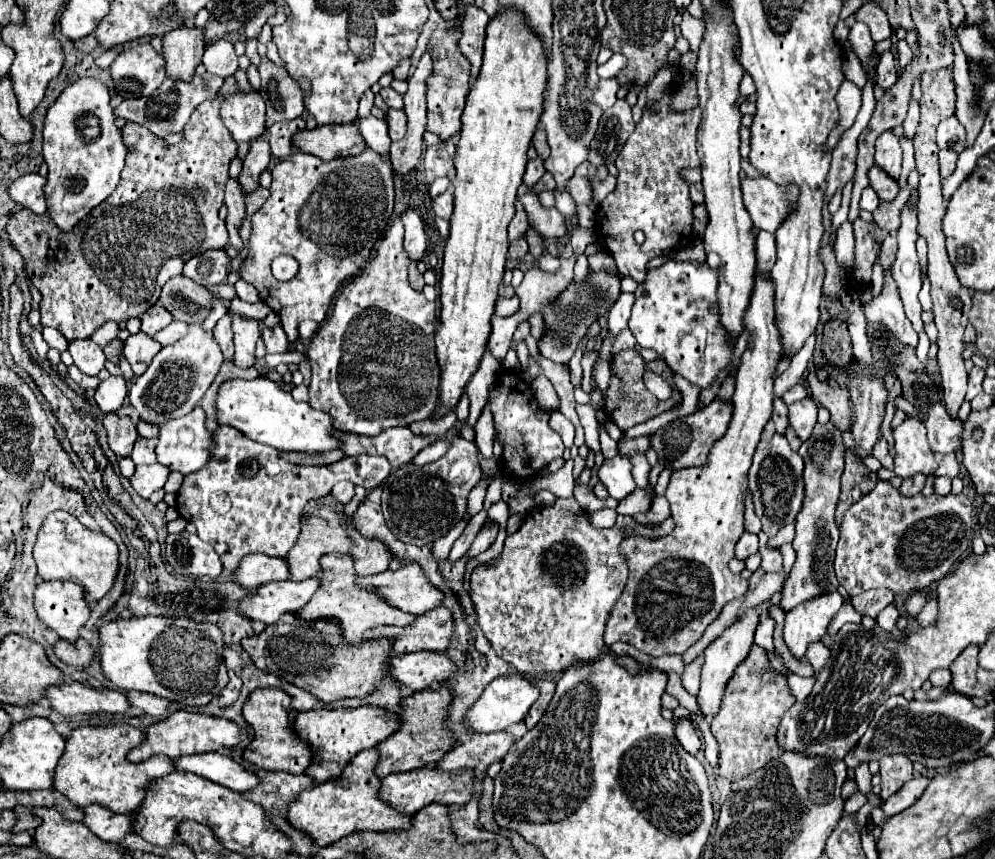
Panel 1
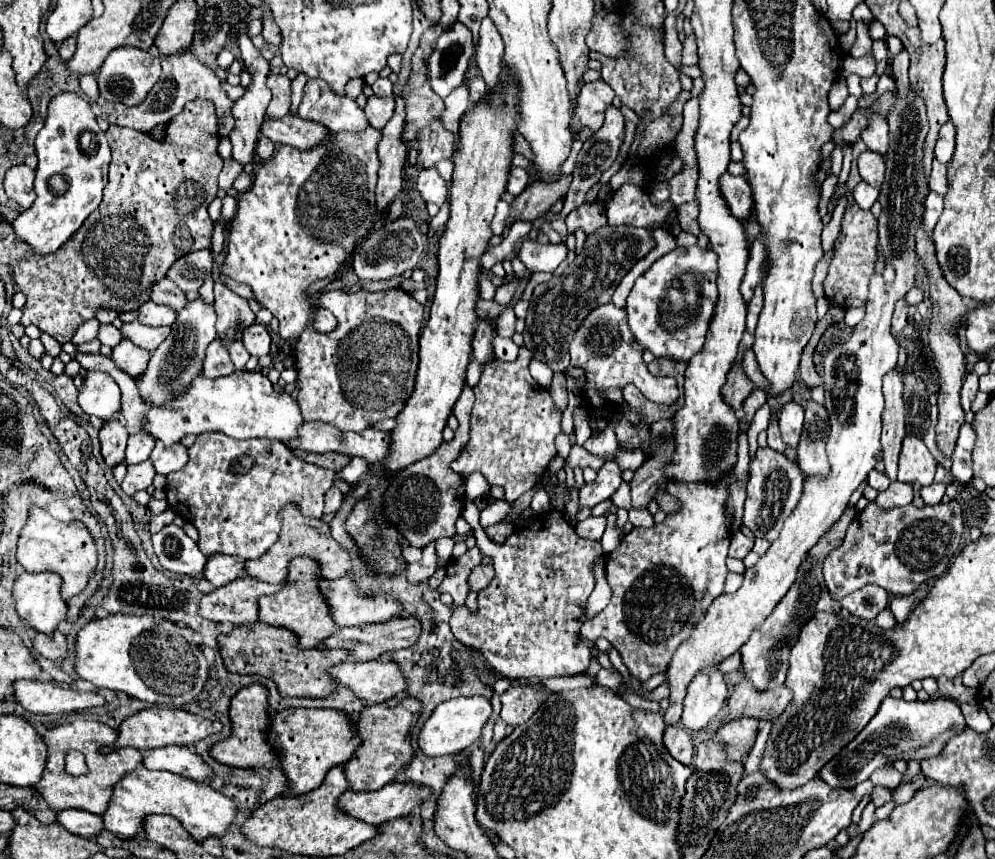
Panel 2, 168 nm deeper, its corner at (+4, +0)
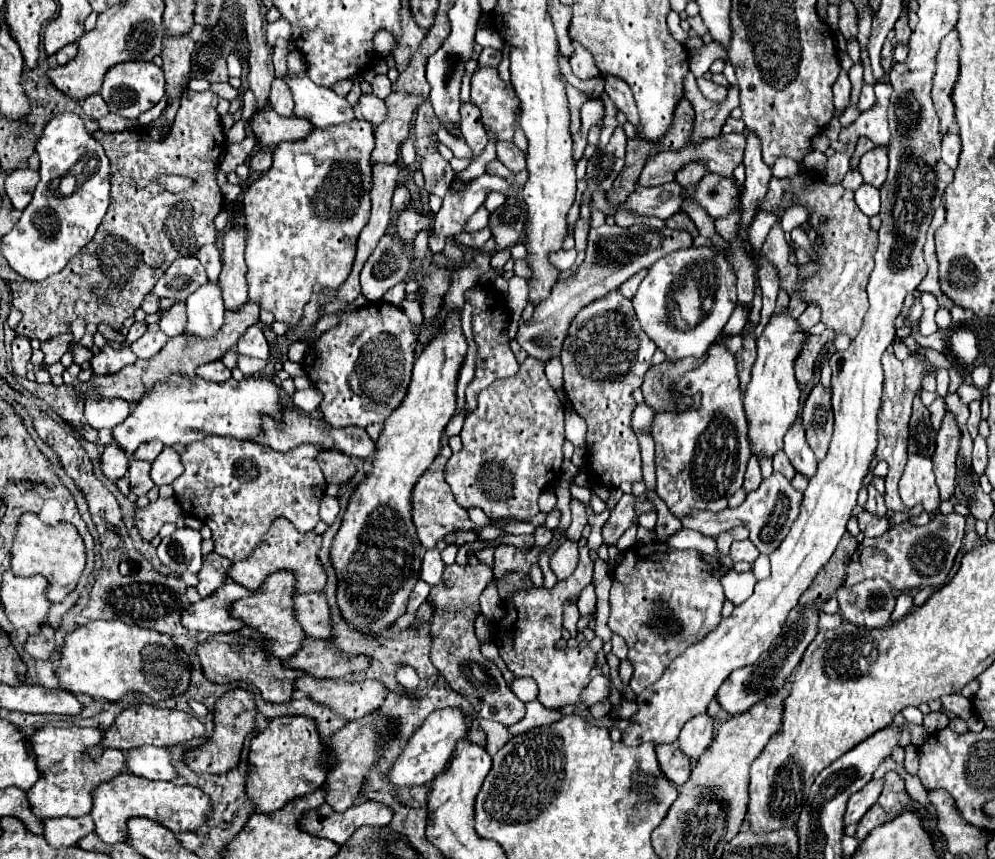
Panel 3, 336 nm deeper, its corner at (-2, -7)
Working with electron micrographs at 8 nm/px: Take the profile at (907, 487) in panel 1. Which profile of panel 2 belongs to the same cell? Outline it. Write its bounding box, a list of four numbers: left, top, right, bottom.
[875,482,913,508]

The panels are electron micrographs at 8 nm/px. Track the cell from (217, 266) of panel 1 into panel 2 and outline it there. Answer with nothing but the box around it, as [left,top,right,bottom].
[167,250,213,292]

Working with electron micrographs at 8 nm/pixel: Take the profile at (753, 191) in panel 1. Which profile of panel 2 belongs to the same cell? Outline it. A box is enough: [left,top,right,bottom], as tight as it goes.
[719,172,753,220]

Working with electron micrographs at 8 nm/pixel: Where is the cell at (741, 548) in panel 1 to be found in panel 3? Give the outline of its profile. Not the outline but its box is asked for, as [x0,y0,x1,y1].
[729,539,759,563]

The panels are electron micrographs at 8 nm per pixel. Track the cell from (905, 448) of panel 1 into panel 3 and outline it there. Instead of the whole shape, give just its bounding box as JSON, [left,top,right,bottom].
[899,453,941,515]

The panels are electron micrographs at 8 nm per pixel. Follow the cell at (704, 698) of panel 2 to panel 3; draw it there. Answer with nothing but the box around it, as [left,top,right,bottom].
[677,713,713,763]

